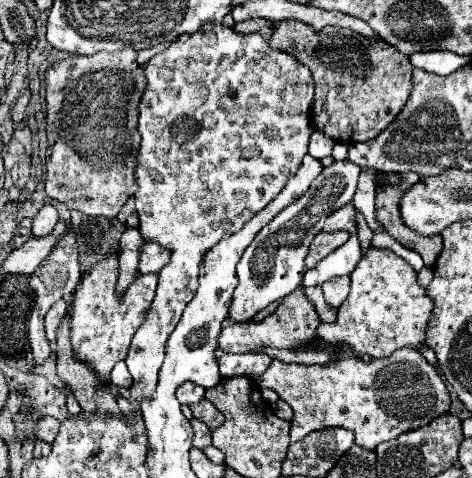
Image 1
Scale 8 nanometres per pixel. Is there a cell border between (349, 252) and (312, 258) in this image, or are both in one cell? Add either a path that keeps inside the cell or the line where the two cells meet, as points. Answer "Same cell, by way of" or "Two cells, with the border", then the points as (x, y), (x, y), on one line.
Two cells, with the border (306, 269), (314, 268), (321, 260), (324, 260), (329, 254), (334, 252), (343, 244), (345, 244), (345, 242), (348, 242), (350, 240), (350, 235)

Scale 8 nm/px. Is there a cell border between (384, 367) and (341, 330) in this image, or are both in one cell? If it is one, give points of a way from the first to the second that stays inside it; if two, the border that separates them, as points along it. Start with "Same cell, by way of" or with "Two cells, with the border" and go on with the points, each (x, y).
Two cells, with the border (372, 359), (388, 358), (389, 356), (391, 356), (393, 352), (396, 352), (401, 348), (412, 348), (413, 350), (420, 351)

